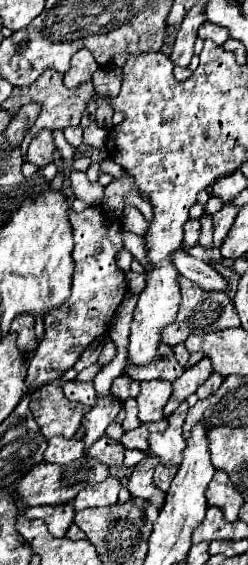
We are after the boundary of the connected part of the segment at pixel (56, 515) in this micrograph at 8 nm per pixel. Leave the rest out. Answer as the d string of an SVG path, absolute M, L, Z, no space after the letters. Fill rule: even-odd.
M57 504L57 506L39 506L39 508L27 508L25 516L29 520L43 520L53 536L63 536L67 528L73 524L75 508L73 504Z

